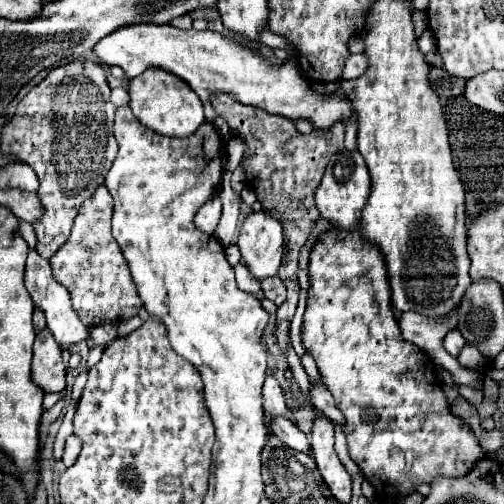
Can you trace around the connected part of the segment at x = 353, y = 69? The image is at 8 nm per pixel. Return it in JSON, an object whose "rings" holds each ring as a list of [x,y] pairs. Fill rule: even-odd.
{"rings":[[[358,53],[358,55],[350,55],[346,65],[344,65],[344,71],[342,71],[342,79],[356,79],[360,77],[368,67],[368,61],[366,61],[366,55],[364,53]]]}

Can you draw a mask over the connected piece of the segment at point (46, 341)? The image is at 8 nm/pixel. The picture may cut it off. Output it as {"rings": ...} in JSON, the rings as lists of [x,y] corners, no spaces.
{"rings":[[[42,329],[34,341],[32,381],[44,393],[62,393],[66,389],[66,367],[62,363],[62,349],[48,329]]]}

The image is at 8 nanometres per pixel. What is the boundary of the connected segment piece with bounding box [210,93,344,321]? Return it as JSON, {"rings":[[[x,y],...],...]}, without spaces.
{"rings":[[[216,93],[214,97],[210,97],[210,103],[216,115],[226,119],[232,133],[246,143],[246,151],[242,155],[246,185],[256,193],[264,211],[274,215],[284,227],[284,259],[278,275],[284,279],[288,299],[282,307],[278,307],[276,317],[278,321],[290,321],[294,317],[300,293],[300,285],[294,277],[298,271],[298,253],[312,233],[312,227],[320,219],[320,213],[314,205],[314,193],[330,161],[330,151],[338,151],[340,147],[344,147],[344,125],[338,123],[332,129],[314,129],[308,135],[300,135],[294,127],[294,121],[282,115],[270,115],[258,107],[232,101],[230,95]]]}

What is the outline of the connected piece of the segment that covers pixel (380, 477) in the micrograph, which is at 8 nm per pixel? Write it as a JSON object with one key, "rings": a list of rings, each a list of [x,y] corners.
{"rings":[[[330,229],[326,233],[322,233],[318,237],[316,245],[312,247],[308,277],[310,277],[310,291],[308,291],[306,313],[304,313],[304,321],[302,321],[302,333],[300,333],[302,345],[314,357],[324,387],[332,393],[332,397],[336,401],[336,407],[346,417],[344,431],[346,431],[346,437],[348,437],[348,453],[350,453],[350,459],[364,473],[366,481],[370,481],[376,491],[391,489],[391,494],[396,495],[402,491],[404,495],[408,495],[408,493],[414,491],[414,487],[418,483],[430,483],[438,475],[444,475],[444,477],[462,477],[462,475],[466,475],[474,467],[474,463],[484,455],[484,451],[478,445],[472,429],[468,425],[464,425],[462,419],[458,419],[450,413],[448,401],[446,401],[446,397],[444,397],[444,393],[442,393],[442,389],[436,381],[436,365],[430,359],[430,355],[422,353],[422,349],[414,349],[414,345],[410,345],[408,341],[402,341],[402,333],[398,329],[398,321],[396,321],[392,305],[390,305],[390,285],[386,285],[386,265],[382,265],[382,253],[378,253],[378,249],[374,249],[374,245],[370,245],[370,241],[362,241],[362,231],[360,229],[356,229],[354,233],[346,233],[344,229]]]}

